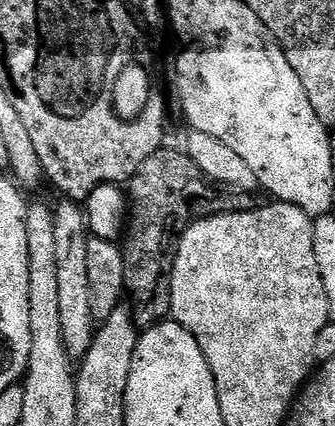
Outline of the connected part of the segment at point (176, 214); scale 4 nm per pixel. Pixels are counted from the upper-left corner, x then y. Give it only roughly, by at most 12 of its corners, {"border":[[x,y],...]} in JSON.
{"border":[[162,146],[127,185],[125,291],[138,329],[171,312],[175,241],[261,206]]}

